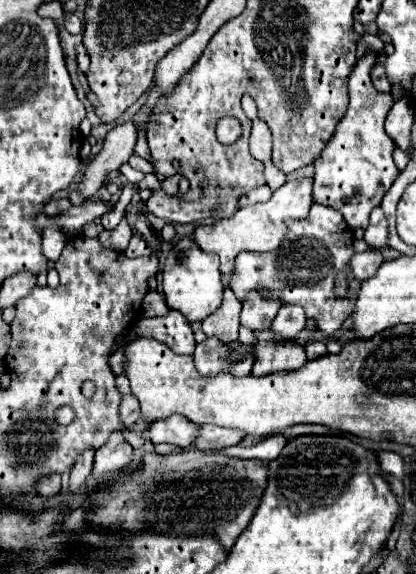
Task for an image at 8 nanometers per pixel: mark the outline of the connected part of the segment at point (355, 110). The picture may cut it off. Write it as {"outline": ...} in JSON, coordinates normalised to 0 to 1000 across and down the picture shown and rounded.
{"outline":[[[880,89],[851,117],[837,141],[837,193],[808,218],[808,228],[769,274],[755,280],[755,350],[817,368],[846,399],[885,395],[889,368],[918,354],[923,336],[962,301],[942,277],[952,253],[923,228],[923,211],[947,183],[947,169],[938,162],[904,159],[889,138],[904,99],[909,96],[899,89]]]}

